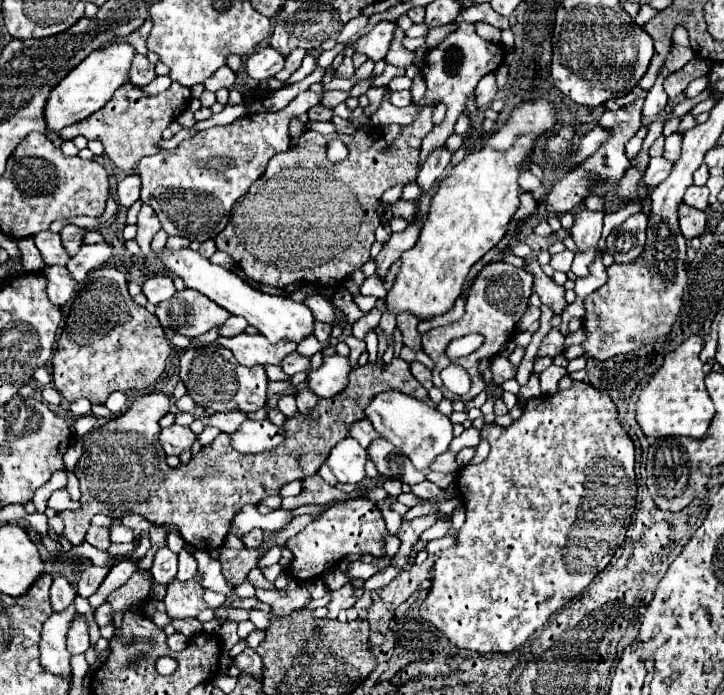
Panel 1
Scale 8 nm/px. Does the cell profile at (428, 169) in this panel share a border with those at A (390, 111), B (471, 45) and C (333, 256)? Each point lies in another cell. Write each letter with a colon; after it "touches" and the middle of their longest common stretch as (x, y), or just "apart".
A: apart
B: touches (430, 150)
C: touches (418, 172)

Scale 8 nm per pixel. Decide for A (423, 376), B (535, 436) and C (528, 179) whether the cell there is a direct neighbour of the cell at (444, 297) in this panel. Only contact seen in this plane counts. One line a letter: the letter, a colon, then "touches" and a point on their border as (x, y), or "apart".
A: apart
B: apart
C: touches (518, 178)

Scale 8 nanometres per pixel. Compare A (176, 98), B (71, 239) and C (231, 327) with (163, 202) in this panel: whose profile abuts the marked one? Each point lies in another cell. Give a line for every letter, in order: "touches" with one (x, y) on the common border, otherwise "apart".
A: touches (143, 157)
B: apart
C: apart

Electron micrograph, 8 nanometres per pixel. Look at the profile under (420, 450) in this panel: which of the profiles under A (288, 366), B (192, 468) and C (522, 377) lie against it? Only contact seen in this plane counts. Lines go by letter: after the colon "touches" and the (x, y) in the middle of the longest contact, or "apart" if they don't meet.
A: apart
B: touches (396, 391)
C: apart

